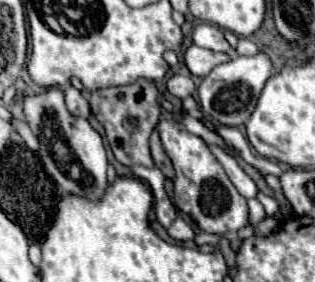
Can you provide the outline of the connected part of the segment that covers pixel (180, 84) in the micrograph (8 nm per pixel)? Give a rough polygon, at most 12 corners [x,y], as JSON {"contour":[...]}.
{"contour":[[173,74],[167,88],[177,98],[187,98],[195,92],[189,76]]}

